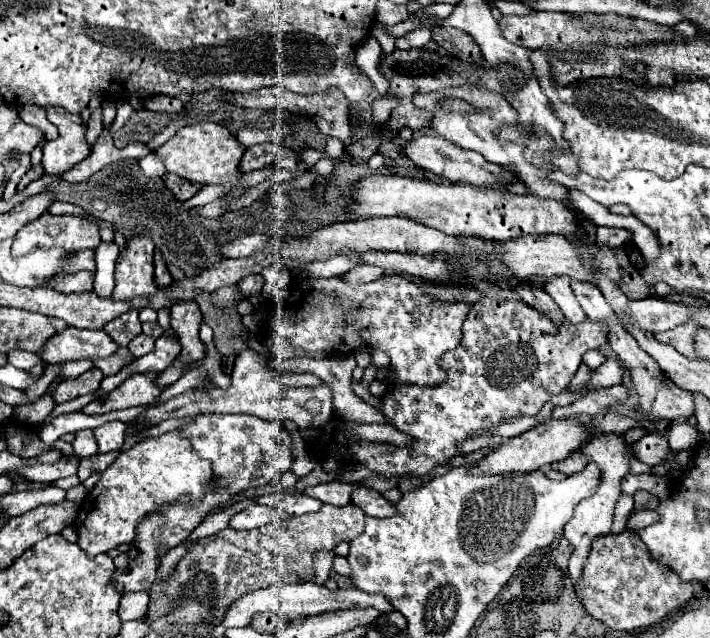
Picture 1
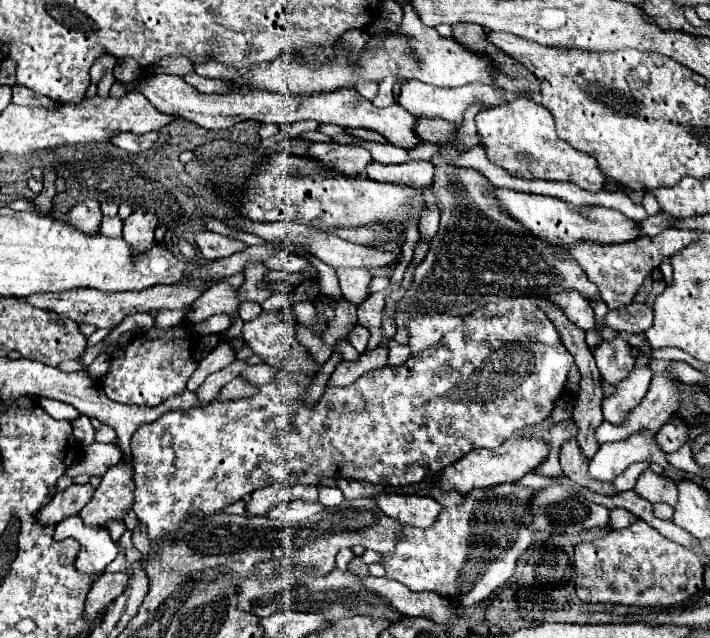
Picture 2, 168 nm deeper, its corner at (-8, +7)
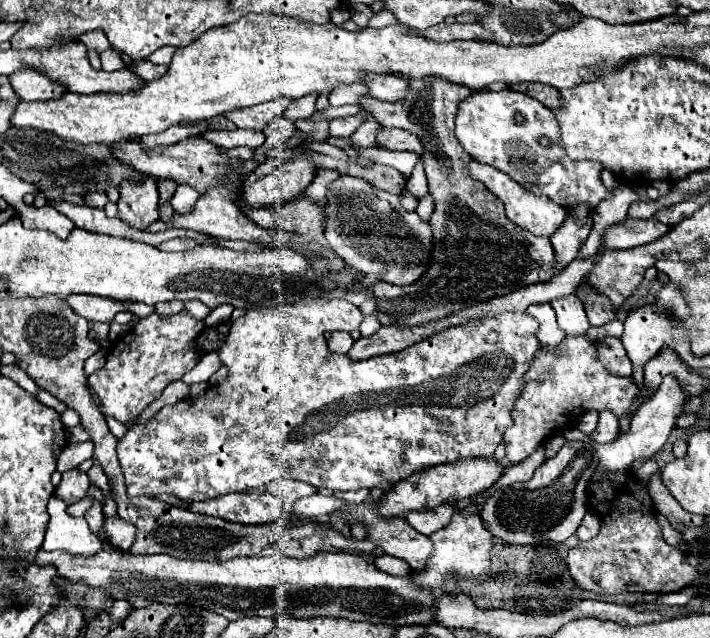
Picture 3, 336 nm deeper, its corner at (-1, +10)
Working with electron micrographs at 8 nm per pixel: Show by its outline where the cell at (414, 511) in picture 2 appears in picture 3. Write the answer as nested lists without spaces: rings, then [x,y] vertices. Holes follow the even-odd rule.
[[[439,505],[435,509],[427,509],[427,511],[409,511],[405,515],[405,521],[417,529],[423,535],[435,533],[437,529],[443,529],[449,523],[449,517],[453,515],[453,505]]]

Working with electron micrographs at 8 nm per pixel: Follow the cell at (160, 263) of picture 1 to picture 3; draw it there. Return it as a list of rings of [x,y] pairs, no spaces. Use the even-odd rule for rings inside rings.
[[[159,179],[157,182],[159,201],[170,201],[175,193],[177,184],[171,179]]]

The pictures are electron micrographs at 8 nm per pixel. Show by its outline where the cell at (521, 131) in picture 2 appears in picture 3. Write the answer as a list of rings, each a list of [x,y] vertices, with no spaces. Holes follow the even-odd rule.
[[[509,89],[499,93],[471,93],[469,99],[461,101],[455,125],[459,143],[475,161],[507,173],[521,187],[537,195],[547,195],[565,209],[571,209],[577,203],[597,207],[599,201],[611,197],[599,179],[603,165],[597,161],[573,161],[565,157],[553,111],[525,93]]]

